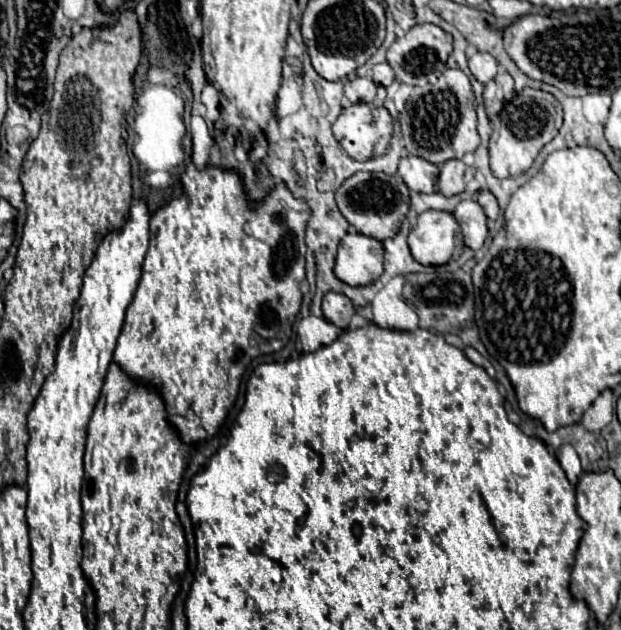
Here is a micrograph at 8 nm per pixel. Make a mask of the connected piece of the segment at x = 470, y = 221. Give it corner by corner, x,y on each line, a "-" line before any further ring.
462,200
452,214
462,228
466,246
472,248
472,250
482,248
482,244
488,236
488,226
486,226
488,220
486,220
486,214
484,214
482,206
474,200

